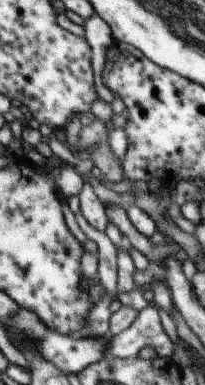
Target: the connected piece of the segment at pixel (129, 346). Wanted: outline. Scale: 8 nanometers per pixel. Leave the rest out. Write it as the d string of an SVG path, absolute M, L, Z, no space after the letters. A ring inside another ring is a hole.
M151 303L140 311L127 330L112 335L106 342L105 357L137 357L145 346L155 348L159 357L171 357L175 344L163 329L157 310L157 306Z

